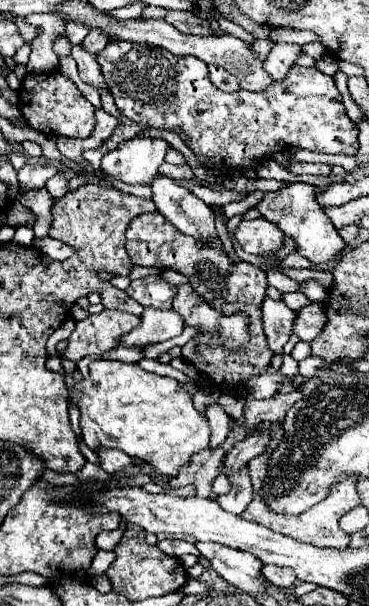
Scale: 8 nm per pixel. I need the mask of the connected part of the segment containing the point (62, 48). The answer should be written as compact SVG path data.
M66 34L56 36L56 38L54 38L52 48L54 48L54 52L56 52L56 56L58 56L58 58L62 58L62 56L70 56L70 54L72 54L72 42L68 40L68 36L66 36Z

